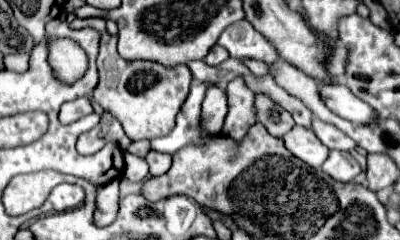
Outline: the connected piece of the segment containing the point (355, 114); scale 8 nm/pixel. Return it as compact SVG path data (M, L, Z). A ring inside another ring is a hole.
M332 81L328 85L320 85L320 97L324 101L324 105L338 113L340 117L346 117L354 123L370 123L376 121L374 117L374 109L370 109L370 105L366 105L364 101L360 101L342 81Z

